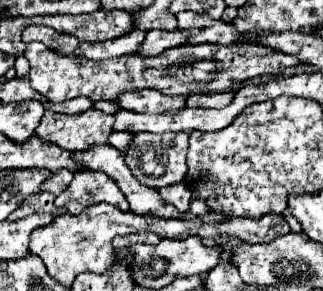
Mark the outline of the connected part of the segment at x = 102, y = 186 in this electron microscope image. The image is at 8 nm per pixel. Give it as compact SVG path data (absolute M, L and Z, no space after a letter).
M97 170L75 172L69 188L55 198L55 206L65 206L69 214L79 214L85 206L93 206L97 202L113 204L119 210L129 208L127 198L115 180Z

